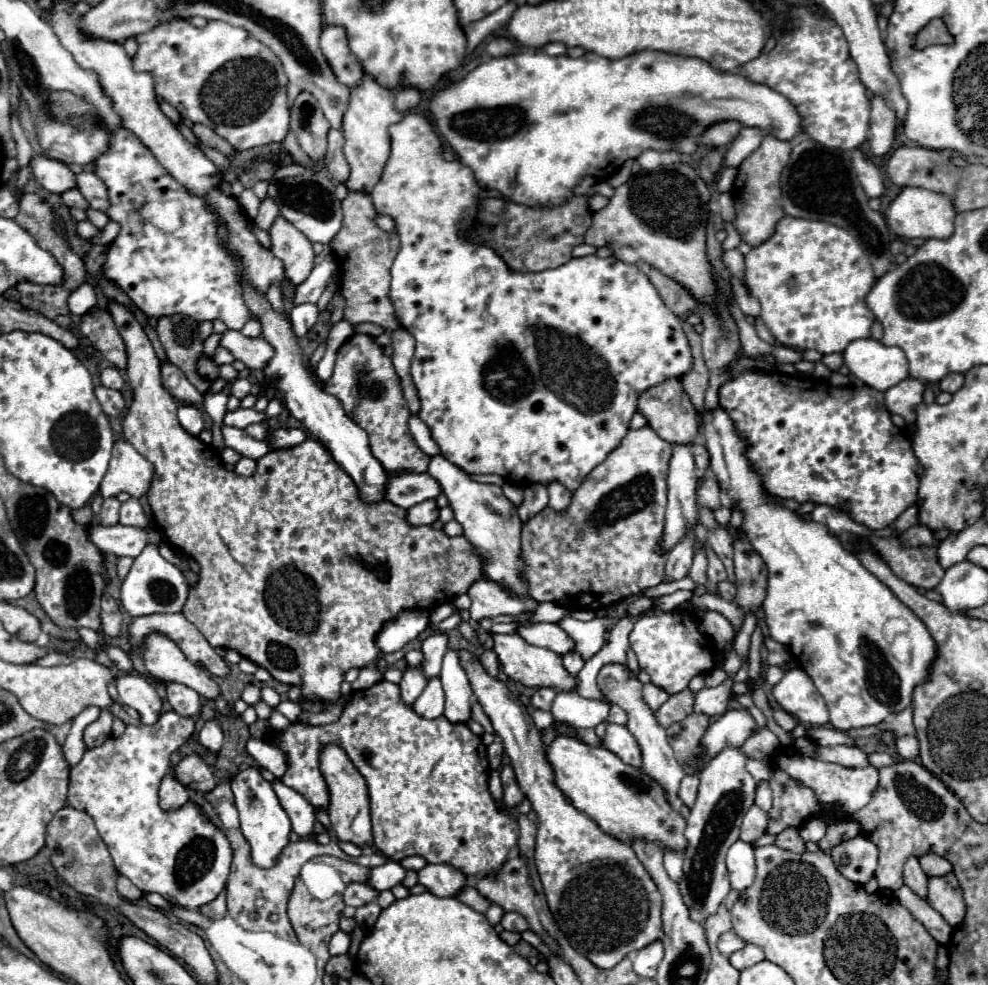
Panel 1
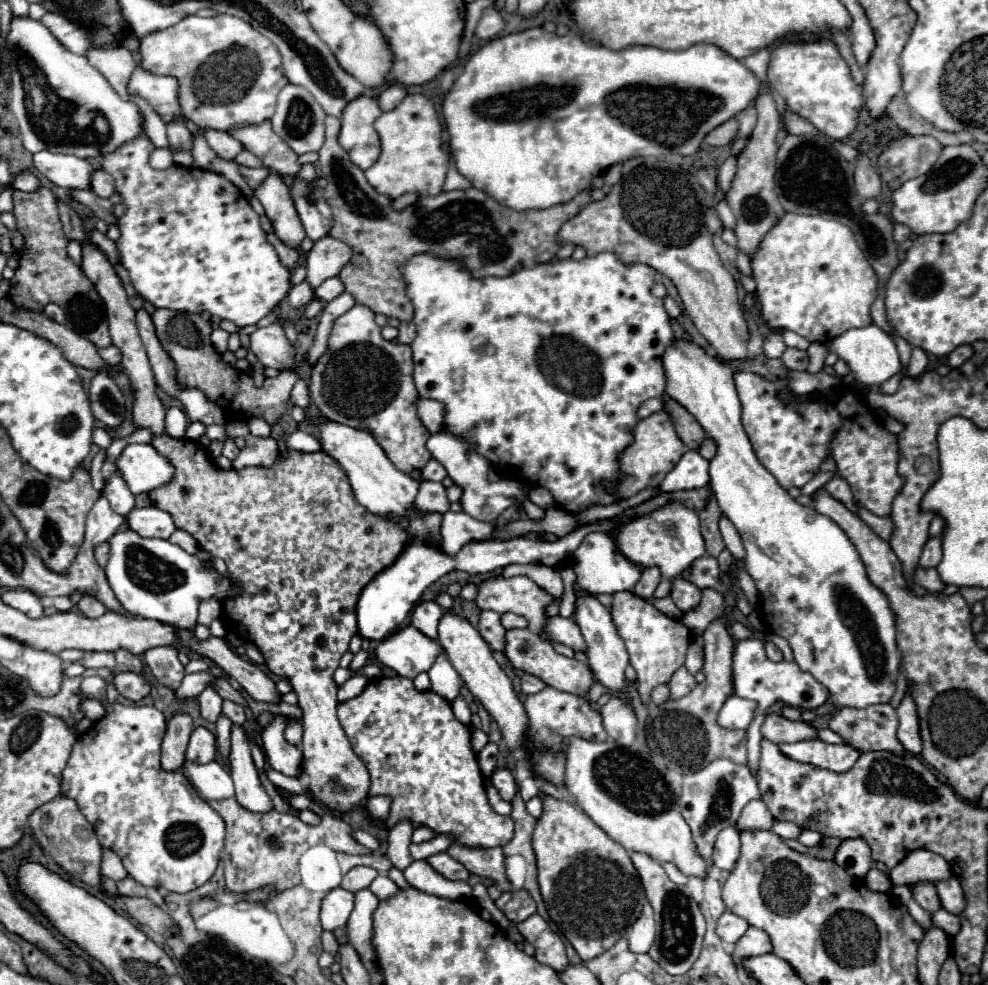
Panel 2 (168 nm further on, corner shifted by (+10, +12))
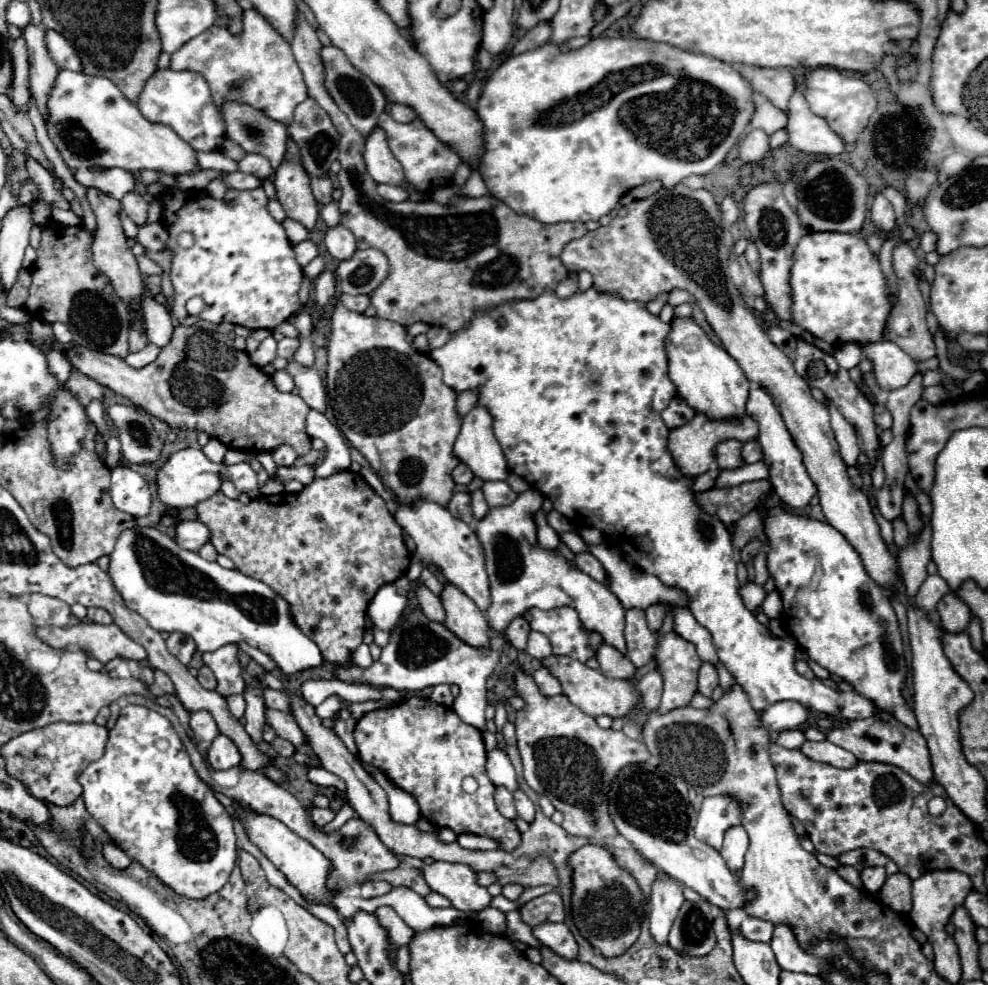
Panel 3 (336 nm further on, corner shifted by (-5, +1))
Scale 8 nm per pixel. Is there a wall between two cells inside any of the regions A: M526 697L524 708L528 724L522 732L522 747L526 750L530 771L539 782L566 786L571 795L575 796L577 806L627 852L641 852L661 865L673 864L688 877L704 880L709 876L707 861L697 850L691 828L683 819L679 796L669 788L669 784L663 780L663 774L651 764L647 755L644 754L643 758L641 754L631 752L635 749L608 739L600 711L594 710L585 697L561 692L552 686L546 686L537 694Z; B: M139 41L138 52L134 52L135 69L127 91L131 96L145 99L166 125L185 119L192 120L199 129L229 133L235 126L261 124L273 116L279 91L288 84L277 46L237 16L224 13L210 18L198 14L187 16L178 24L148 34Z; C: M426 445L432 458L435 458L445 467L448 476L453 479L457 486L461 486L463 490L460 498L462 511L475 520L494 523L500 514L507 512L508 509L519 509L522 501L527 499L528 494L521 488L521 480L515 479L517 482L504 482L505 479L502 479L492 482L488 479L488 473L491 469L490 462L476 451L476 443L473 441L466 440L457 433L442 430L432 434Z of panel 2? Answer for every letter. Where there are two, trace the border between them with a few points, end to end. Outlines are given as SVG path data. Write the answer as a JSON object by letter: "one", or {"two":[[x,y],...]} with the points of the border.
{"A":{"two":[[607,740],[594,742],[574,736],[566,742],[567,754],[564,771],[566,785]]},"B":{"two":[[138,51],[145,68],[158,74],[172,75],[177,80],[184,118]]},"C":"one"}

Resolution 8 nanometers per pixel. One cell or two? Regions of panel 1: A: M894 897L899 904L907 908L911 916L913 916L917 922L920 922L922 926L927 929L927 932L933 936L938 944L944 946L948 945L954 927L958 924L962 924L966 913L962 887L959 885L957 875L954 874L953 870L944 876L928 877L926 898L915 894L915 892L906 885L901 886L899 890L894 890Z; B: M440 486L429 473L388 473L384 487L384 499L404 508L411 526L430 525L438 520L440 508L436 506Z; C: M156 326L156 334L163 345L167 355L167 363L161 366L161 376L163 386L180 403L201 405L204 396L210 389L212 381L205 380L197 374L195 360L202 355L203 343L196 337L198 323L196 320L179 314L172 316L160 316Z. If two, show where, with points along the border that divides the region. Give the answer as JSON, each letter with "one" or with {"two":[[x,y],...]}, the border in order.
{"A":{"two":[[926,898],[926,901],[953,927]]},"B":{"two":[[433,499],[426,499],[415,503],[406,510]]},"C":{"two":[[167,362],[173,363],[178,367],[188,381],[202,395]]}}

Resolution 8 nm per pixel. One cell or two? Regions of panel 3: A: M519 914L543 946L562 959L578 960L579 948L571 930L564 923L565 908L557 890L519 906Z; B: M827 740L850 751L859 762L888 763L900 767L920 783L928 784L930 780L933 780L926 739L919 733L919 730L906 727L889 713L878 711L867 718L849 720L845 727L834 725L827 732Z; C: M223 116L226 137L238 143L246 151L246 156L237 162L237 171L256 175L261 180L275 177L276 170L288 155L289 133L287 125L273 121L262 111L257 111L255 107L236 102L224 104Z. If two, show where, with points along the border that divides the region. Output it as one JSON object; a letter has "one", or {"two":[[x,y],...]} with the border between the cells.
{"A":{"two":[[563,922],[542,922],[532,928]]},"B":"one","C":{"two":[[246,153],[259,152],[269,162],[271,168],[270,177]]}}

